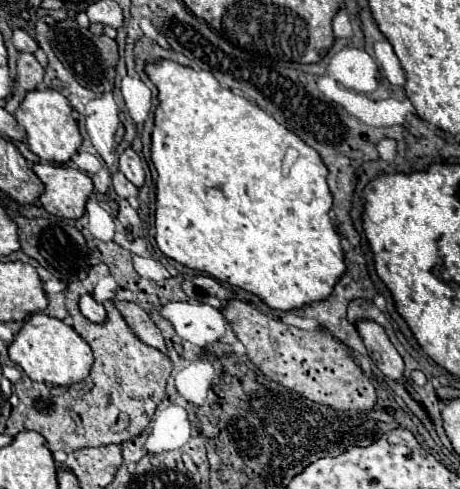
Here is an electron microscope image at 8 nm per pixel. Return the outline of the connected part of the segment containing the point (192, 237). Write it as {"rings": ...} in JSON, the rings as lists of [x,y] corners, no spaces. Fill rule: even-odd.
{"rings":[[[162,59],[160,63],[148,65],[146,71],[160,91],[158,93],[160,103],[154,111],[154,131],[152,131],[152,149],[150,149],[152,163],[158,171],[158,179],[156,179],[156,243],[158,243],[158,249],[166,257],[176,259],[178,263],[182,263],[194,271],[200,271],[204,275],[218,279],[218,281],[224,281],[224,283],[240,287],[248,293],[254,293],[270,309],[292,311],[292,309],[300,309],[304,305],[326,299],[332,293],[332,287],[336,285],[340,275],[346,271],[346,267],[344,267],[344,253],[342,253],[342,245],[340,245],[340,235],[336,233],[336,229],[328,217],[328,211],[332,207],[332,195],[330,195],[328,185],[326,185],[328,169],[320,161],[320,155],[312,147],[308,147],[300,137],[290,133],[284,125],[274,121],[272,115],[264,113],[258,105],[250,103],[242,95],[232,93],[230,89],[222,89],[210,71],[194,71],[192,67],[182,67],[174,61],[168,61],[168,59]]]}

